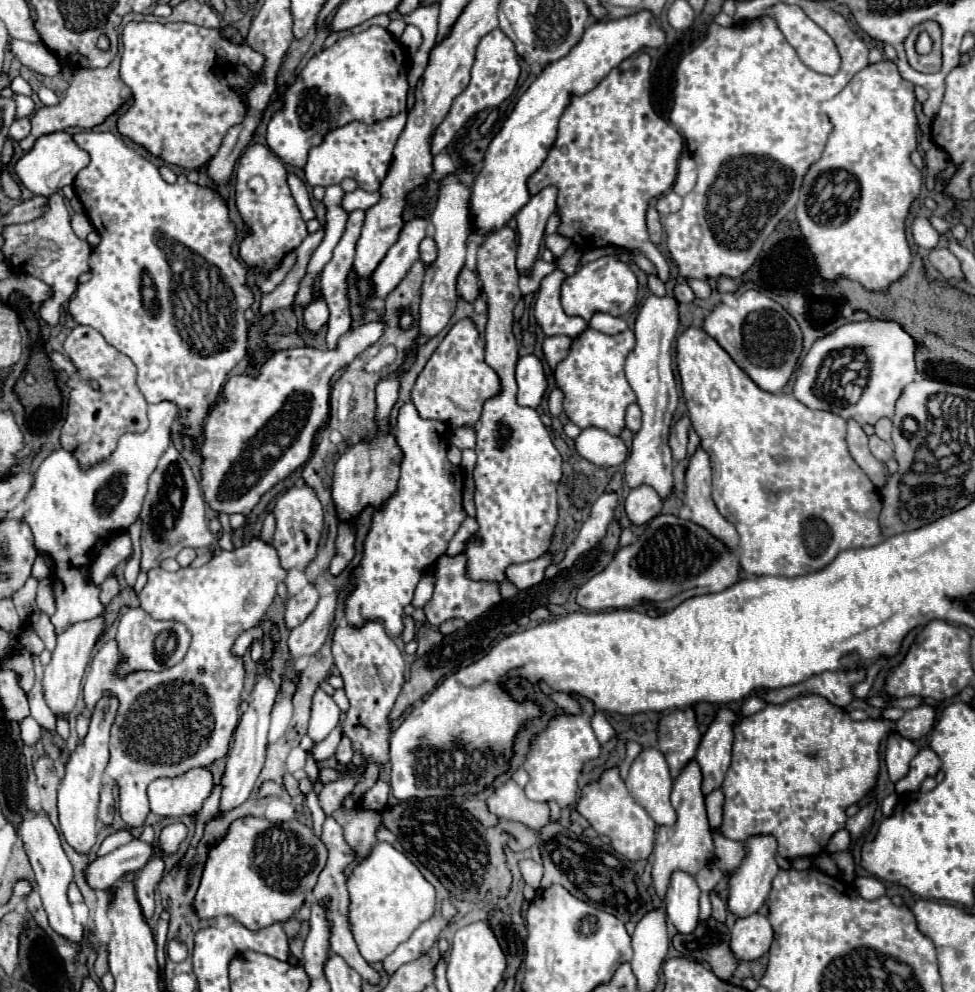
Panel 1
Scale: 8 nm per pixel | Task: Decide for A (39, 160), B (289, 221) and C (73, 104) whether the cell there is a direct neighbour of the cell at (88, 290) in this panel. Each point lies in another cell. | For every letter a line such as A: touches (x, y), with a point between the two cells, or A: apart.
A: touches (85, 151)
B: touches (243, 263)
C: touches (83, 129)

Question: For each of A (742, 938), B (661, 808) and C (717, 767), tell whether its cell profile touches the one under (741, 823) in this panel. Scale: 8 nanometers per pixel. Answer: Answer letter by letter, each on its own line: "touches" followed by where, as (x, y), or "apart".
A: apart
B: apart
C: touches (731, 751)

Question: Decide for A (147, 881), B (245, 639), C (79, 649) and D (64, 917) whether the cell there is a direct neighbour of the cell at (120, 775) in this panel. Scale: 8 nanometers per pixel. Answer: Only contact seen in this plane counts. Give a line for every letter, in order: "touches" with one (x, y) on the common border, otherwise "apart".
A: apart
B: touches (236, 639)
C: touches (87, 669)
D: apart

